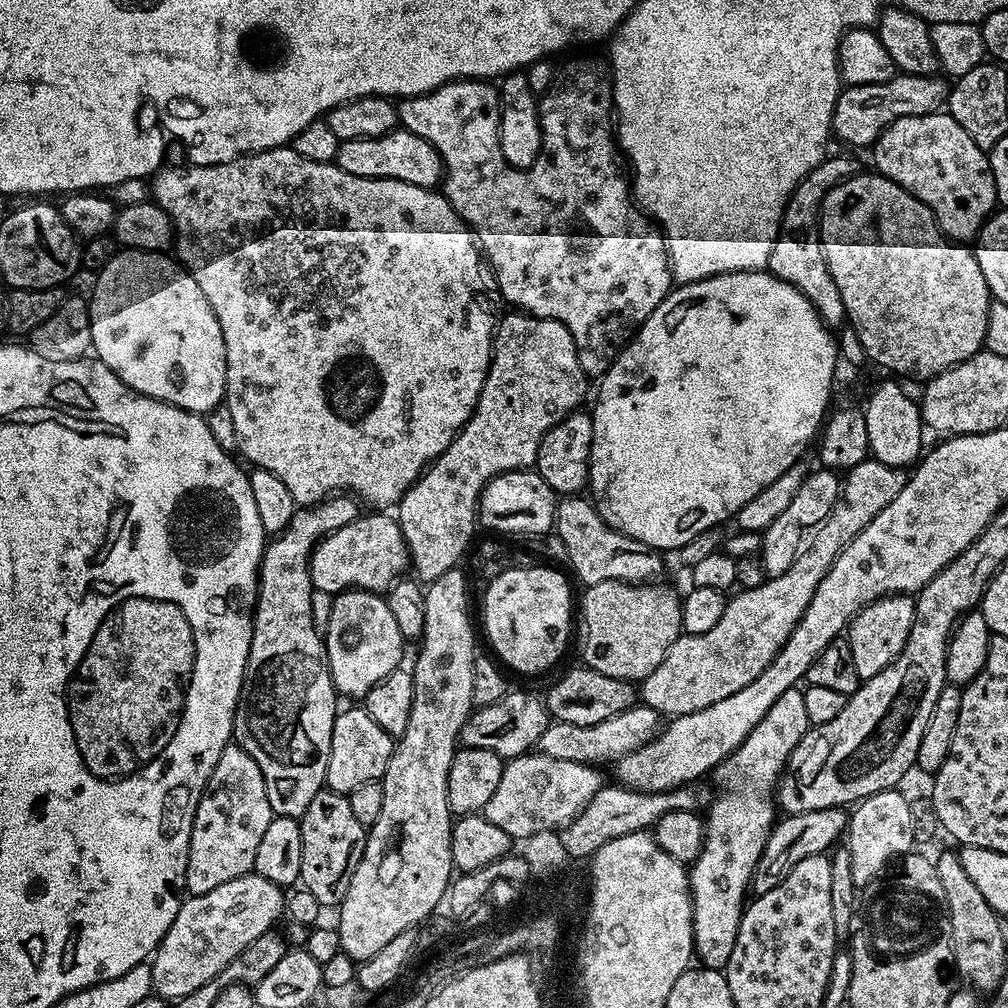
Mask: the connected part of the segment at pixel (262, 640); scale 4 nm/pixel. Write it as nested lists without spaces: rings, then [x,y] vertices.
[[[333,494],[326,500],[319,500],[317,504],[297,507],[294,518],[290,518],[290,526],[283,528],[265,543],[260,559],[260,575],[254,593],[256,613],[250,616],[250,654],[240,687],[240,700],[236,704],[232,735],[235,743],[246,750],[254,762],[258,762],[258,770],[262,770],[262,778],[266,782],[266,798],[277,816],[299,818],[306,814],[306,806],[310,806],[314,794],[325,787],[326,766],[330,762],[330,734],[334,730],[334,718],[338,711],[338,693],[332,685],[324,637],[316,628],[311,614],[314,589],[310,578],[310,558],[312,549],[322,538],[354,522],[360,515],[361,501],[352,494]]]

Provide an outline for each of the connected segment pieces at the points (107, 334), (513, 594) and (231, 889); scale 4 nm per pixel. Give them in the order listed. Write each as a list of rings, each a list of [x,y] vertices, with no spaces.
[[[131,250],[121,251],[95,277],[96,289],[90,295],[90,313],[92,322],[92,347],[95,359],[101,360],[107,368],[114,370],[118,378],[126,386],[130,386],[140,396],[149,396],[167,404],[178,406],[187,412],[207,414],[224,403],[224,387],[226,386],[226,346],[222,342],[222,326],[218,326],[218,318],[214,318],[214,310],[210,310],[210,302],[206,302],[206,294],[198,282],[175,259],[164,254],[137,254]]]
[[[533,566],[506,570],[487,581],[488,589],[484,592],[484,628],[482,624],[482,632],[483,635],[484,632],[488,635],[488,640],[492,643],[493,650],[491,649],[491,651],[495,653],[499,663],[505,669],[513,668],[514,671],[525,672],[528,676],[536,676],[539,672],[554,667],[559,662],[560,655],[568,648],[568,635],[571,632],[573,635],[574,632],[574,596],[572,600],[568,580],[556,569],[559,567],[544,567],[548,568]]]
[[[255,874],[234,878],[234,882],[222,882],[222,886],[206,894],[189,895],[181,903],[170,930],[166,930],[164,941],[151,957],[152,987],[155,995],[165,1001],[175,1002],[194,994],[194,990],[206,986],[206,982],[210,982],[230,961],[238,958],[238,954],[242,954],[242,950],[246,950],[246,946],[250,946],[254,938],[262,938],[262,934],[273,931],[277,927],[276,919],[279,916],[283,917],[285,912],[285,889],[270,882],[270,878],[262,878]]]

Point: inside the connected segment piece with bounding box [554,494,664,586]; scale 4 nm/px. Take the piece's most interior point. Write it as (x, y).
(598, 553)

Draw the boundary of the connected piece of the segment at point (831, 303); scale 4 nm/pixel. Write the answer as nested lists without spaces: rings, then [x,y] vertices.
[[[825,155],[821,164],[814,166],[806,178],[798,182],[798,186],[790,194],[780,219],[780,232],[774,242],[774,250],[770,250],[767,271],[777,276],[782,282],[797,288],[814,306],[814,310],[829,329],[836,330],[845,323],[842,294],[838,294],[838,286],[834,286],[834,278],[826,266],[826,258],[820,241],[820,207],[826,194],[843,180],[857,175],[862,165],[852,156]]]

